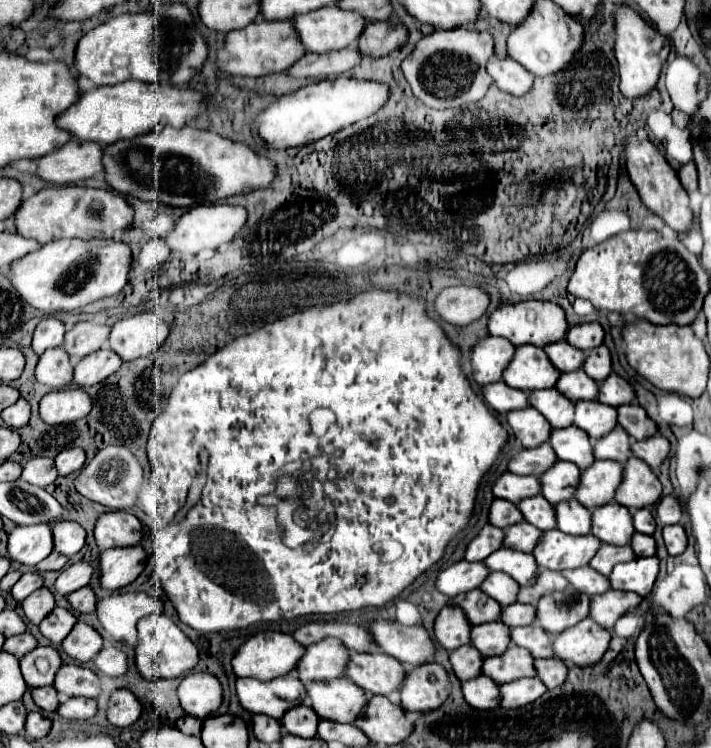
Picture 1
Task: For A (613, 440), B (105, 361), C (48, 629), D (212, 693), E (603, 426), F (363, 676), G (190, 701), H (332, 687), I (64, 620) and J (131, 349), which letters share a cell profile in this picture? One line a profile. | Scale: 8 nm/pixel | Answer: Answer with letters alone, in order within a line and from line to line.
A
B
C I
D G
E
F
H
J

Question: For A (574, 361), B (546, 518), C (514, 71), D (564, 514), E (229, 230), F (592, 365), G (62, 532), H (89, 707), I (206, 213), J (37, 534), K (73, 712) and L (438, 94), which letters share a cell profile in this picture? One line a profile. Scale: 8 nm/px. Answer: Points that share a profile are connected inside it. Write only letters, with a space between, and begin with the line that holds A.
A
B
C
D
E I
F
G
H K
J
L

